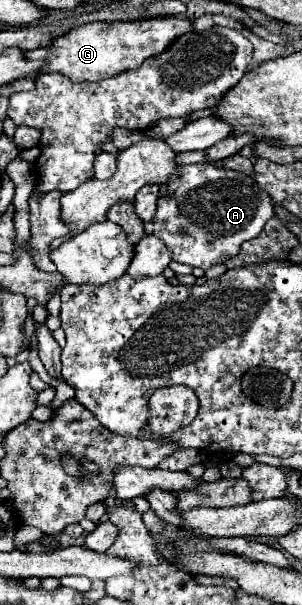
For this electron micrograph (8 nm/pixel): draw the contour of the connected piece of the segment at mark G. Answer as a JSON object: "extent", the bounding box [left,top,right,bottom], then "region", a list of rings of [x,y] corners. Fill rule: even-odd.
{"extent":[28,17,194,81],"region":[[[162,17],[142,21],[114,21],[114,23],[86,23],[70,29],[66,35],[56,37],[50,47],[28,51],[32,59],[44,59],[44,73],[56,71],[70,75],[74,81],[98,81],[106,75],[122,73],[124,69],[140,67],[148,57],[164,53],[176,37],[192,31],[194,25],[188,17]]]}

